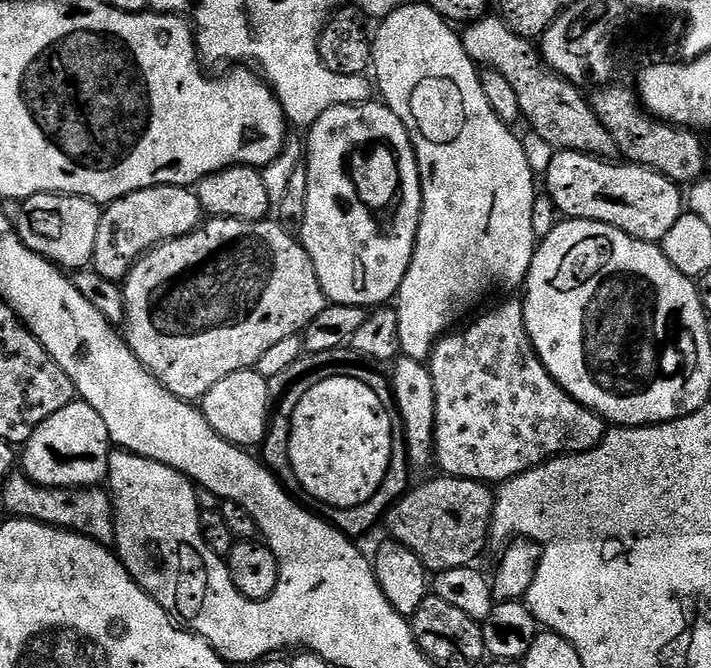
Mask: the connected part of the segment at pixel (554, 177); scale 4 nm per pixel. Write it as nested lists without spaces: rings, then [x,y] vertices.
[[[557,151],[550,162],[546,183],[547,195],[556,203],[557,213],[573,220],[609,224],[635,240],[662,242],[674,222],[686,212],[685,197],[680,197],[681,185],[640,164],[609,162],[581,152]]]

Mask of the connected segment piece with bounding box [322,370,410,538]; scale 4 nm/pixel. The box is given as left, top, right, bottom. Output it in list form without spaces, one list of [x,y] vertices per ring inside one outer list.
[[[376,370],[372,376],[368,376],[366,386],[370,386],[374,390],[374,394],[378,394],[378,398],[382,402],[382,406],[386,406],[386,410],[392,415],[392,457],[390,458],[390,466],[386,478],[382,482],[382,486],[370,497],[364,504],[359,504],[356,508],[329,508],[325,507],[322,512],[323,519],[329,521],[333,528],[344,533],[349,538],[357,538],[356,536],[364,536],[380,519],[387,517],[392,509],[405,492],[409,491],[408,472],[410,473],[410,461],[408,458],[408,447],[406,446],[406,422],[402,422],[398,408],[398,402],[395,400],[395,392],[392,389],[392,381],[383,371]]]

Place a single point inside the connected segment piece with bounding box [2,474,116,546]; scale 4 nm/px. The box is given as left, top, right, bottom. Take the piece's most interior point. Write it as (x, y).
(90, 513)

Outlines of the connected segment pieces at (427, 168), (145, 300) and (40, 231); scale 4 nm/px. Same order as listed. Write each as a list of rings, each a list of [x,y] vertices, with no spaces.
[[[409,2],[406,6],[394,9],[389,16],[379,21],[380,29],[375,29],[372,36],[371,67],[376,68],[374,84],[382,95],[383,103],[388,105],[394,115],[406,126],[412,145],[416,148],[416,161],[420,171],[420,185],[422,186],[422,210],[420,211],[420,225],[416,235],[414,254],[410,262],[410,270],[406,270],[406,278],[402,278],[402,286],[394,300],[394,307],[398,314],[398,342],[400,351],[405,357],[418,361],[427,361],[434,349],[436,341],[449,330],[457,327],[456,320],[463,321],[468,311],[479,302],[483,296],[496,292],[499,288],[516,288],[525,283],[532,259],[536,253],[538,243],[534,234],[534,202],[538,195],[537,177],[532,175],[530,162],[526,162],[526,150],[522,150],[522,139],[515,136],[513,129],[490,110],[490,102],[486,102],[486,94],[482,94],[482,82],[478,65],[468,57],[464,49],[461,33],[449,21],[443,20],[426,2]]]
[[[272,218],[255,220],[254,222],[209,219],[207,222],[201,223],[200,227],[190,234],[177,240],[166,240],[164,243],[156,245],[151,252],[144,253],[124,277],[122,289],[124,291],[125,312],[122,332],[127,339],[130,350],[136,355],[138,362],[142,362],[142,366],[146,366],[148,373],[159,384],[166,386],[166,390],[170,390],[170,394],[189,402],[203,401],[204,395],[210,390],[214,390],[214,386],[217,382],[222,382],[222,378],[230,378],[230,374],[255,369],[258,358],[262,358],[262,354],[266,354],[266,350],[270,350],[270,346],[282,342],[282,338],[290,338],[303,333],[308,324],[314,322],[314,318],[318,318],[318,314],[322,314],[322,310],[326,307],[326,297],[318,282],[318,274],[314,270],[314,266],[308,262],[304,245],[293,233],[286,231],[283,224]]]
[[[40,192],[23,203],[21,218],[14,227],[25,246],[65,270],[87,269],[91,265],[101,205],[81,196],[61,196],[54,192]]]

